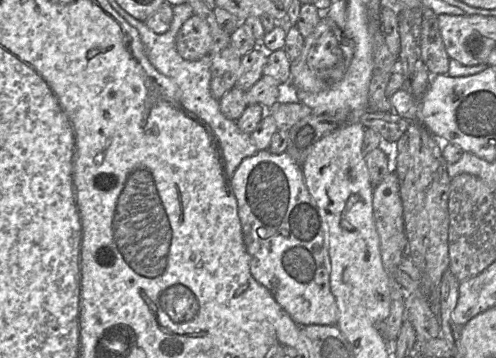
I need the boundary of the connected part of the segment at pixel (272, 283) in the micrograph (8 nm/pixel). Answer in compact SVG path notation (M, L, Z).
M257 151L246 157L230 178L237 199L243 238L254 279L266 287L298 325L336 325L338 308L330 288L330 259L325 223L310 195L299 165L287 152Z

